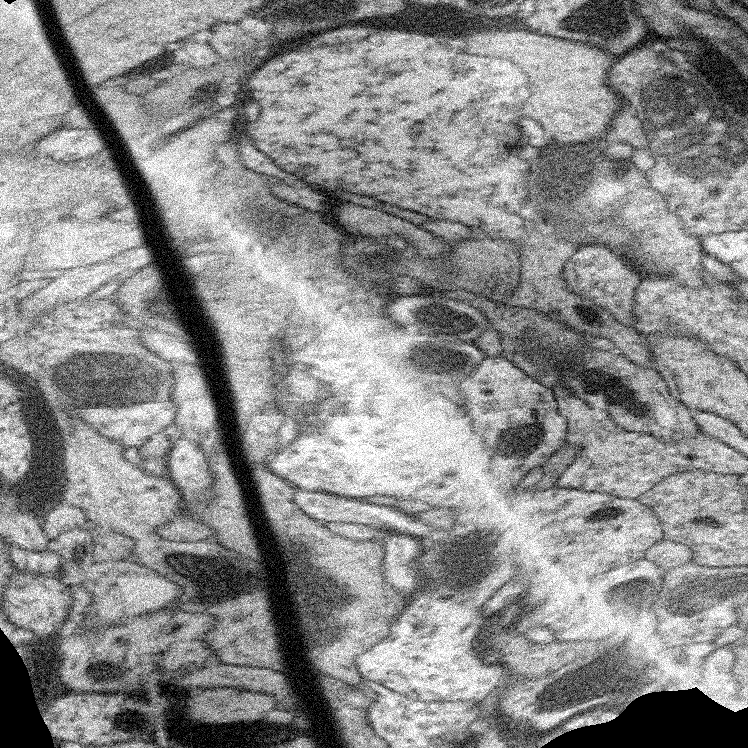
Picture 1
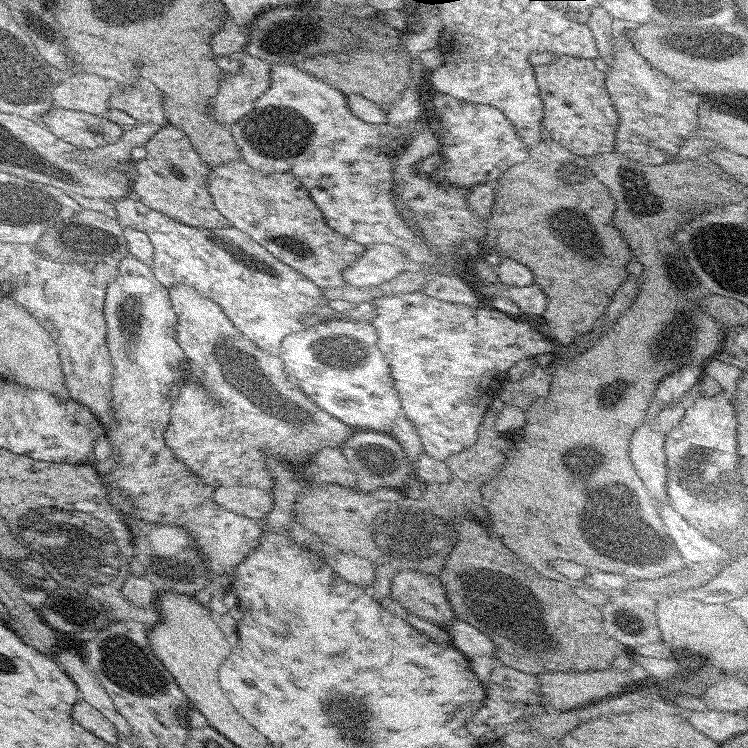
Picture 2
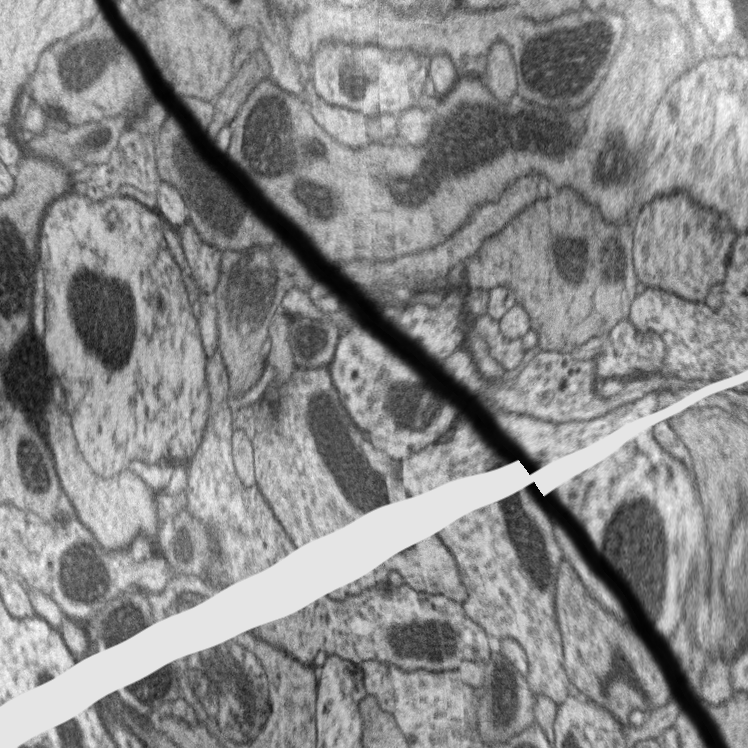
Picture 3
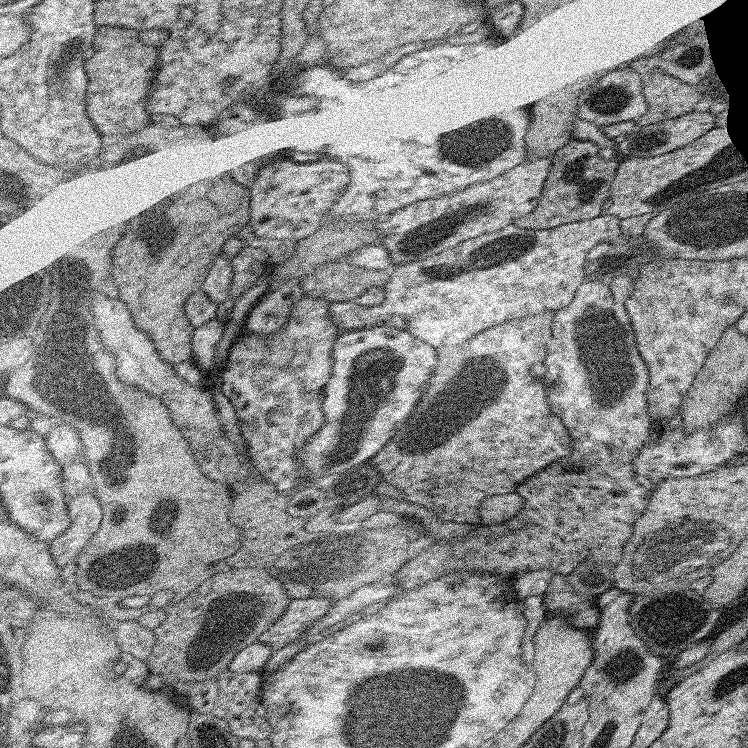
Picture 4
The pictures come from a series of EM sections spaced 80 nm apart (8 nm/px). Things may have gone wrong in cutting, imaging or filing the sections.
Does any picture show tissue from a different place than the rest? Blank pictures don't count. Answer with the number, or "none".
none

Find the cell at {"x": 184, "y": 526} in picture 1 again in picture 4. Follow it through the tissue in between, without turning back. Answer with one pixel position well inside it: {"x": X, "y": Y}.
{"x": 9, "y": 357}

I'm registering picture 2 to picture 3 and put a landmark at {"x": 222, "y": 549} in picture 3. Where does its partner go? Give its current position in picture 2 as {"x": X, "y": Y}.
{"x": 162, "y": 530}

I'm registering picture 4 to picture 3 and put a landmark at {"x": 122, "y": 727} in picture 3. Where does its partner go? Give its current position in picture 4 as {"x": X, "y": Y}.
{"x": 732, "y": 627}

